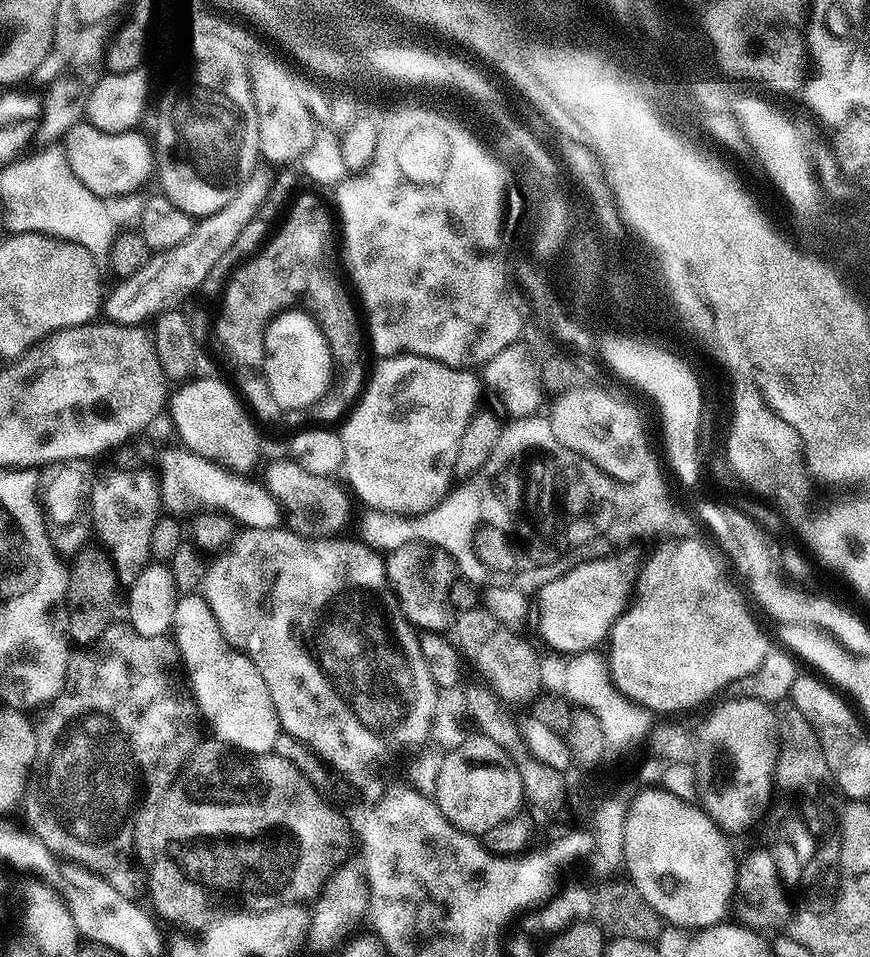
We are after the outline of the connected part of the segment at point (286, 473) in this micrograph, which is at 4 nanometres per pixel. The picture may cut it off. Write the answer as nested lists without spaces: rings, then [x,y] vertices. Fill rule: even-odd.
[[[290,458],[276,460],[272,464],[272,477],[266,480],[268,493],[273,496],[286,511],[286,518],[290,523],[291,531],[299,532],[301,536],[313,538],[332,538],[343,530],[348,522],[350,504],[349,493],[331,476],[319,476],[302,470]]]

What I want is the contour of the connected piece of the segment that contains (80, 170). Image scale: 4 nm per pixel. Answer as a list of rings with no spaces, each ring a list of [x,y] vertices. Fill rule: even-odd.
[[[79,122],[62,138],[64,157],[74,170],[78,182],[94,194],[105,198],[124,196],[140,188],[154,172],[154,148],[148,145],[143,131],[103,132],[87,122]]]

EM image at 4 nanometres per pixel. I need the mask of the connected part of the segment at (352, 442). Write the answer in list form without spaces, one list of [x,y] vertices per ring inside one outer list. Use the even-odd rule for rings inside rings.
[[[401,354],[398,356],[385,356],[379,361],[380,365],[376,369],[371,369],[370,375],[363,388],[363,393],[356,400],[354,407],[351,409],[350,415],[343,421],[340,429],[340,437],[342,438],[342,446],[344,447],[344,467],[342,476],[348,479],[347,487],[354,493],[358,499],[368,508],[377,508],[380,512],[393,512],[399,516],[418,516],[429,511],[432,507],[438,506],[447,495],[450,488],[454,484],[455,462],[458,458],[458,446],[462,440],[462,436],[466,432],[468,423],[478,412],[476,403],[480,400],[480,390],[482,391],[482,380],[475,371],[466,368],[451,368],[437,360],[431,360],[425,356],[414,356],[411,354]]]

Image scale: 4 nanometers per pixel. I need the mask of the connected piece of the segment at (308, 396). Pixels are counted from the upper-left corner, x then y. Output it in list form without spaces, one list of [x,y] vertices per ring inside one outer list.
[[[293,310],[284,312],[281,316],[275,316],[268,321],[268,329],[265,334],[265,356],[262,365],[262,375],[268,380],[270,391],[274,394],[274,399],[278,406],[285,413],[311,410],[333,386],[334,383],[334,361],[332,358],[332,348],[328,345],[328,340],[322,334],[322,330],[316,321],[306,312]]]

